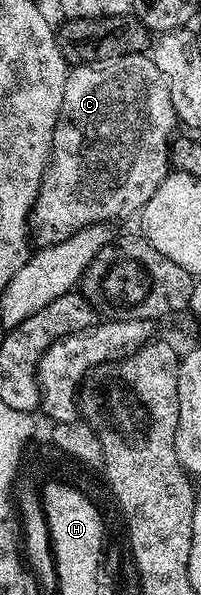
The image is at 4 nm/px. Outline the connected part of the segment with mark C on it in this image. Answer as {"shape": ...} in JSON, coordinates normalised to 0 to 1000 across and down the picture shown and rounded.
{"shape":[[[726,87],[622,89],[602,96],[552,96],[522,103],[458,103],[448,106],[393,106],[338,121],[323,139],[323,166],[303,173],[303,187],[284,200],[284,213],[264,224],[264,247],[254,249],[254,274],[234,279],[214,306],[194,316],[194,326],[174,336],[174,348],[154,355],[144,373],[164,405],[194,415],[279,412],[323,402],[343,402],[388,385],[438,385],[448,378],[507,378],[557,375],[587,365],[632,365],[647,358],[687,360],[711,345],[741,339],[746,331],[781,321],[791,309],[841,292],[841,272],[851,269],[851,239],[881,224],[881,198],[861,187],[861,166],[831,151],[831,134],[781,119],[781,106],[766,94]]]}

